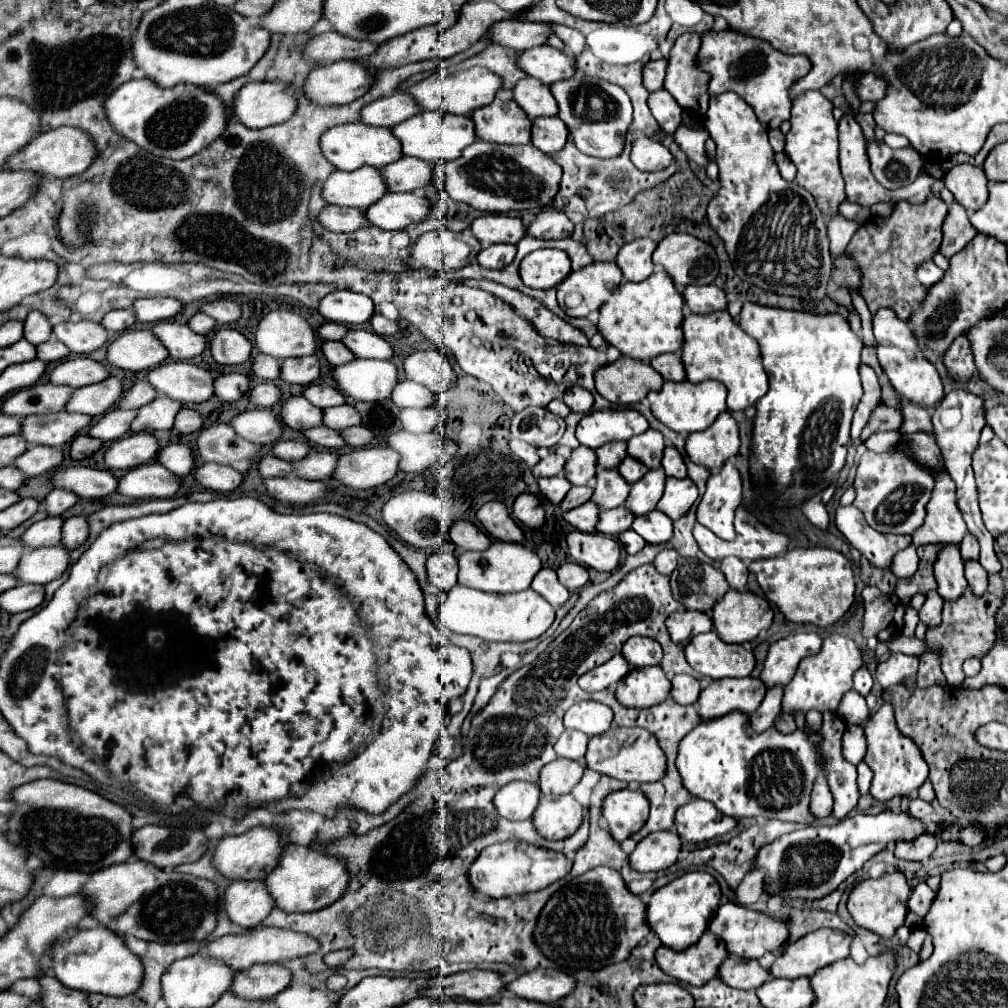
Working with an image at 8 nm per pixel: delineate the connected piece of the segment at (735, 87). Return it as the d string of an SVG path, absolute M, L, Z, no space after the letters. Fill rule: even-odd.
M733 29L703 33L695 65L699 65L699 69L711 75L707 85L709 95L719 95L725 91L737 93L753 107L757 119L767 129L775 129L789 119L791 99L787 91L791 83L807 75L811 69L811 61L805 55L785 55L773 45L769 45L769 41L761 41Z

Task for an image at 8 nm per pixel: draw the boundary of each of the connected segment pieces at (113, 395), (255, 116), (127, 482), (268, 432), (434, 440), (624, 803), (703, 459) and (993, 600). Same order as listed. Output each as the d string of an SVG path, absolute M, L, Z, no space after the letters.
M109 377L105 381L85 385L73 391L71 399L67 401L65 411L69 413L85 413L85 415L103 415L113 403L119 399L123 387L121 381L115 377Z
M255 81L243 85L233 97L233 115L249 129L263 129L287 121L295 111L291 87L275 81Z
M147 463L123 475L119 479L117 491L133 499L157 499L157 497L173 497L179 485L181 479L175 477L171 471L163 469L163 465Z
M251 409L229 421L235 433L257 445L271 445L281 437L281 423L271 409Z
M397 431L387 437L387 443L391 449L399 451L401 461L399 469L409 473L419 473L431 467L433 463L441 461L447 463L453 459L457 445L447 439L443 433L409 433L409 431Z
M619 789L609 793L601 805L601 817L607 821L611 837L621 843L635 835L647 821L647 797L637 789Z
M729 411L719 413L715 423L699 433L691 433L685 441L687 457L707 469L721 469L723 463L739 451L737 421Z
M967 589L959 599L955 601L945 601L943 603L943 613L941 613L941 623L937 629L928 629L925 641L918 638L907 638L903 635L889 641L888 649L892 653L904 653L920 657L925 651L937 651L939 649L939 659L941 659L941 671L947 677L949 685L961 685L963 681L963 669L961 663L969 657L983 659L993 643L997 641L997 611L1001 609L1003 601L995 597L993 593L985 591L983 595L975 595L971 589Z

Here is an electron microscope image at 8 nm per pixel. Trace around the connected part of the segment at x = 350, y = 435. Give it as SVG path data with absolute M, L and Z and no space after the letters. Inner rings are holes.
M347 427L341 431L341 437L343 441L349 445L349 447L365 447L373 441L373 433L367 429L367 427Z

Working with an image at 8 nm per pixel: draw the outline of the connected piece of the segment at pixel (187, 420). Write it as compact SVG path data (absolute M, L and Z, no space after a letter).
M183 407L183 409L177 413L177 417L175 417L173 429L177 429L179 433L185 435L185 433L195 433L195 431L199 431L201 425L203 425L201 415L199 415L197 411L189 409L189 407Z

